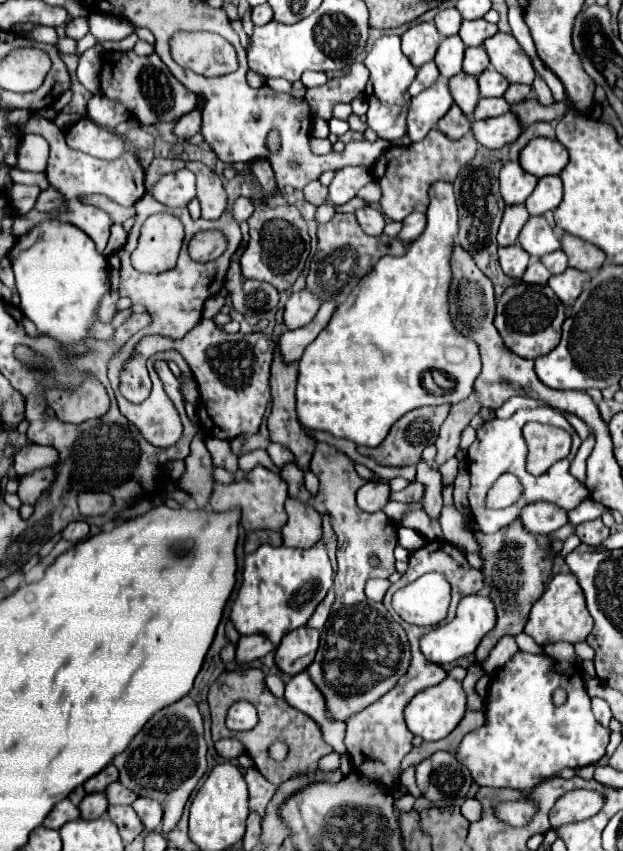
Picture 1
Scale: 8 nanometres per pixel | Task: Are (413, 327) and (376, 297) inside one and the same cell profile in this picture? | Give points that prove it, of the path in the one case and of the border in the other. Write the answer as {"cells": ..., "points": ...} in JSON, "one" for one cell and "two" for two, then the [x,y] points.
{"cells":"one","points":[[398,329]]}

